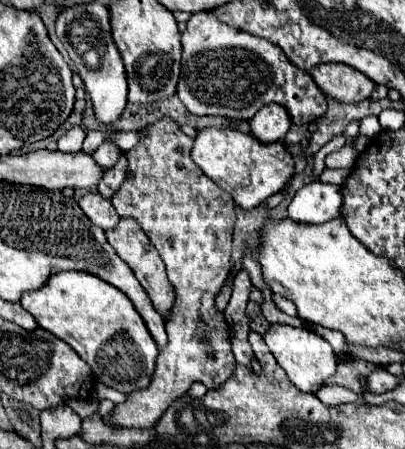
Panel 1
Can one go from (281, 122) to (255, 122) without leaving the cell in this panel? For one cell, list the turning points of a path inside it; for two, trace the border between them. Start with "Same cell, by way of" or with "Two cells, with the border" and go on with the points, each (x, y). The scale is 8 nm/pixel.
Same cell, by way of (277, 130), (265, 120)

